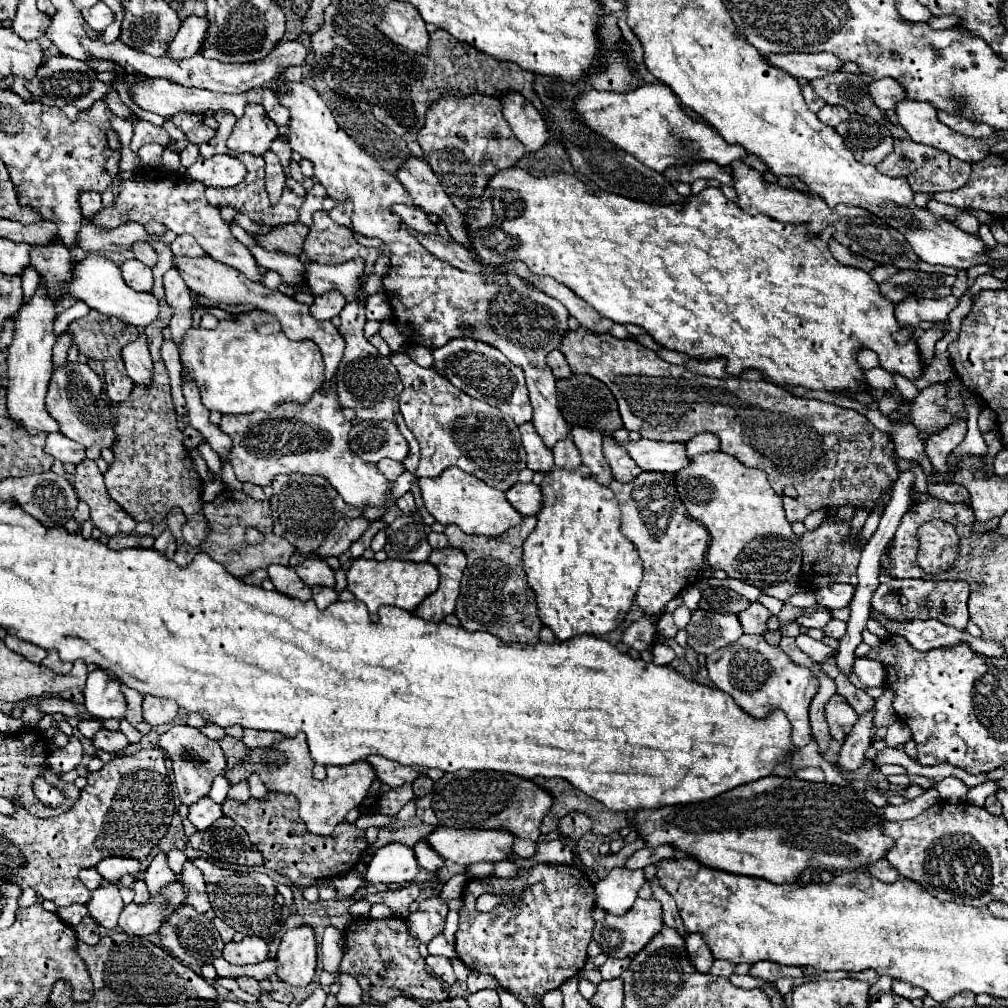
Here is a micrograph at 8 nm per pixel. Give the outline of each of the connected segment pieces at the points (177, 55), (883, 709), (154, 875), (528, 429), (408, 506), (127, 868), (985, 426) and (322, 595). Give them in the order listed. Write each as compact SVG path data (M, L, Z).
M194 14L186 18L168 48L168 56L172 60L184 60L198 54L198 48L202 46L204 36L206 36L206 28L208 28L208 22L202 18Z
M886 688L882 698L876 700L876 714L874 714L874 726L876 728L890 726L892 722L896 722L896 712L892 708L892 698L894 698L894 694Z
M158 852L154 858L152 858L152 862L150 862L150 866L148 866L148 870L146 870L146 884L148 884L148 890L150 890L150 894L154 896L154 894L160 894L160 890L166 886L166 884L170 884L172 880L174 880L174 872L170 870L170 866L168 866L168 860L166 860L168 856L164 854L164 852Z
M532 422L522 424L520 434L522 434L524 450L526 450L526 466L532 472L550 472L550 470L554 470L552 452L542 444L542 438L534 430Z
M406 492L406 494L396 502L396 506L398 506L404 514L412 514L412 512L416 512L416 504L414 504L414 496L412 496L412 492Z
M112 856L112 858L106 858L106 860L100 860L96 864L96 870L100 872L100 876L112 884L116 884L124 874L136 874L140 872L140 862L134 860L134 858L118 858L118 856Z
M984 408L982 412L980 412L980 418L978 418L978 426L980 426L980 432L988 432L988 430L992 430L994 426L996 426L996 416L994 416L994 412L990 410L990 408Z
M314 586L312 588L312 600L316 602L316 606L320 610L328 608L330 604L334 604L338 600L338 594L334 592L334 588L324 588L324 586Z

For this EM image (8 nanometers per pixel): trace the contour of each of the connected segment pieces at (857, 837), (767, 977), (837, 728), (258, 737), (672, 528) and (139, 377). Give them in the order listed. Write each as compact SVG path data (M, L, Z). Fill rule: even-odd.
M766 776L758 782L738 786L734 790L728 790L728 792L724 792L724 794L712 798L712 800L704 800L704 802L694 802L694 804L684 804L684 806L682 804L664 806L664 808L656 808L656 810L636 810L630 820L632 820L638 836L644 840L646 846L670 844L672 848L682 850L684 854L688 854L690 858L694 858L696 862L700 862L706 868L722 870L722 872L730 872L730 874L740 874L740 876L754 876L754 878L762 878L762 880L768 880L768 882L774 882L774 884L790 884L796 878L800 878L806 868L812 868L812 870L830 870L830 868L834 868L834 870L858 870L866 864L872 864L872 862L884 858L886 850L894 844L890 838L886 838L882 834L882 826L880 826L882 814L880 814L880 810L876 810L868 800L858 796L854 792L854 788L840 788L840 786L826 784L826 782L804 782L804 780L798 780L798 778L780 778L780 776Z
M758 962L758 964L754 964L754 966L750 968L748 974L754 976L754 978L760 978L760 980L764 980L764 982L772 982L772 984L774 984L776 980L780 980L780 978L802 978L802 976L804 976L802 968L778 966L778 964L774 964L774 962Z
M834 694L828 700L824 712L826 712L826 720L828 720L828 726L830 726L832 738L843 744L846 736L842 731L842 726L846 726L846 724L852 726L858 720L856 712L846 704L846 698L838 696L838 694Z
M244 730L244 738L242 742L248 748L258 748L258 746L272 746L276 742L280 742L284 736L276 734L276 732L262 732L262 730Z
M642 472L638 480L628 484L614 480L610 490L620 504L620 530L636 546L644 566L644 578L636 602L646 614L658 616L674 596L696 582L698 572L704 568L704 554L710 536L702 524L688 516L678 498L672 474Z
M140 334L138 340L126 344L122 348L122 360L126 364L128 376L132 378L132 382L136 384L148 384L152 378L152 358L148 352L148 344L146 344L146 336Z

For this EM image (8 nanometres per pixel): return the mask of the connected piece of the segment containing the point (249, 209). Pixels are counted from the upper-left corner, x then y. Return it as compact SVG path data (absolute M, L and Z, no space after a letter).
M240 154L238 156L244 166L248 168L248 176L244 182L240 182L234 188L208 188L206 198L210 204L216 204L218 208L224 204L232 204L238 208L238 212L248 214L252 220L260 224L286 224L282 208L276 210L268 202L268 194L264 190L264 160L260 156Z

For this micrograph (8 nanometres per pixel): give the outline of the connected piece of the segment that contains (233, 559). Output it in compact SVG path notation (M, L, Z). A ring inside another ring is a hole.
M224 490L222 494L218 494L212 502L204 504L204 516L210 524L210 532L204 544L200 544L198 548L190 548L184 540L182 540L182 522L184 522L184 514L182 510L174 508L168 516L166 516L166 524L168 530L174 534L176 542L178 542L178 550L174 554L174 562L178 566L186 566L194 560L194 556L198 552L206 552L210 554L216 562L220 562L228 574L236 576L236 578L244 578L246 574L258 570L258 568L268 568L270 564L282 564L288 566L290 556L296 552L296 548L286 542L280 536L272 534L272 514L270 514L270 504L268 500L264 502L256 502L252 500L248 494L240 492L240 490ZM248 528L256 528L258 532L264 534L264 540L260 544L246 544L244 534Z

